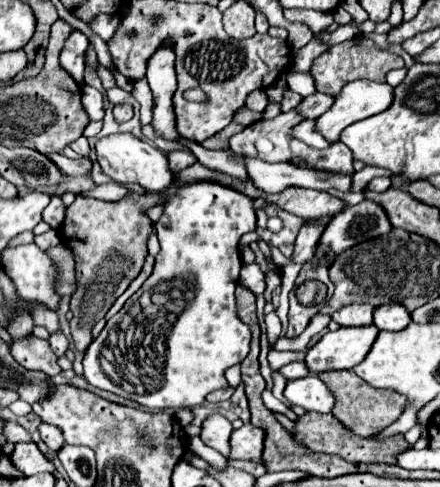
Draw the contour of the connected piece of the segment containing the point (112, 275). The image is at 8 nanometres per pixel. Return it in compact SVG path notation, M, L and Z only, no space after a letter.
M128 193L120 201L100 201L76 197L76 201L66 209L66 219L60 227L60 239L76 255L76 279L78 289L72 295L70 309L74 313L70 321L74 347L84 353L92 343L92 327L104 319L112 303L126 291L130 281L140 273L144 259L148 255L146 239L154 231L144 209L164 203L162 195Z

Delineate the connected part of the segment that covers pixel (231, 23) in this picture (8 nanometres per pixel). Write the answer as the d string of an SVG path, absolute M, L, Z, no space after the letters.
M236 1L224 11L224 29L232 39L246 39L256 33L254 29L254 9L246 1Z

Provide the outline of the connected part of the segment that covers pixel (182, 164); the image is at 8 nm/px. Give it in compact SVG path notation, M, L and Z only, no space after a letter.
M172 151L168 153L168 161L170 161L172 173L180 173L180 169L186 169L188 165L196 163L198 159L190 151Z

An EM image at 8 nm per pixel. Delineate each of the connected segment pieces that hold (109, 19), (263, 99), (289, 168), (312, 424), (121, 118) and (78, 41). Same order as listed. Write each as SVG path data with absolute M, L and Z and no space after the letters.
M100 15L100 17L96 17L96 21L90 25L90 29L92 29L94 33L98 33L104 41L110 41L110 39L116 35L118 27L120 27L120 17L118 17L118 15Z
M263 89L253 91L248 95L245 106L256 113L262 113L268 104L268 97Z
M246 159L246 169L250 179L266 193L282 191L284 187L300 185L310 189L340 189L344 193L350 191L350 175L328 175L312 169L298 169L290 163L266 163L260 159Z
M306 413L304 417L300 417L296 421L294 439L300 443L306 443L312 451L338 455L350 463L388 463L388 465L394 465L396 455L406 449L406 441L402 435L394 435L392 439L386 439L386 441L364 439L364 437L352 435L348 429L344 429L344 425L338 423L338 419L332 413L326 413L326 415L324 413Z
M116 105L114 107L114 117L116 117L116 121L118 123L124 123L124 121L130 121L132 117L134 117L134 109L132 109L132 105Z
M74 31L72 39L68 39L64 53L60 53L62 67L76 79L76 83L82 83L84 79L84 55L88 49L88 39L84 33Z

